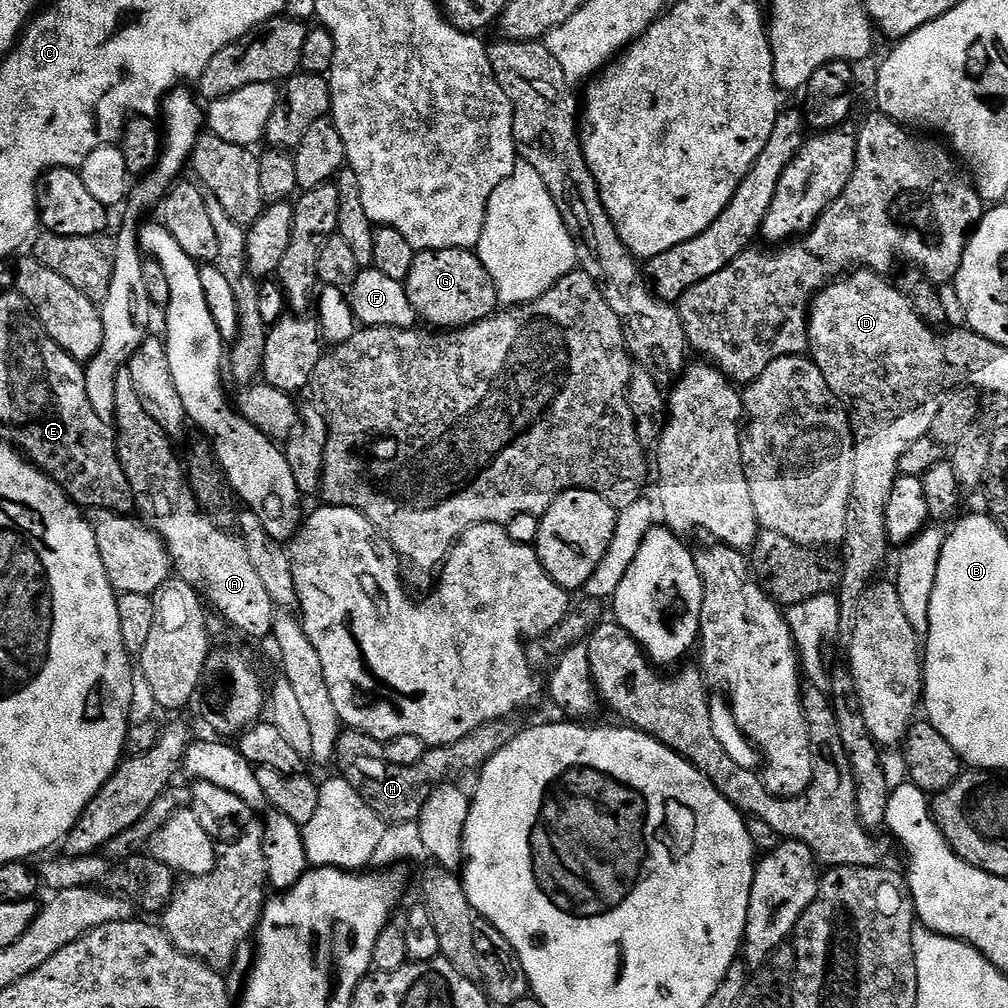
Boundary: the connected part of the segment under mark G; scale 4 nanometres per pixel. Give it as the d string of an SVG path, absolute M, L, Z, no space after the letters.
M466 248L417 253L404 285L417 317L438 330L459 330L489 320L501 307L494 278L486 274L475 251Z

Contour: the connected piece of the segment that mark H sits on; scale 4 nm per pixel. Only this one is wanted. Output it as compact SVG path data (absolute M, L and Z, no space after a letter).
M516 718L490 720L458 742L429 747L423 755L413 759L416 760L413 764L391 764L381 741L361 732L344 730L338 738L334 764L340 767L339 775L343 780L350 782L350 786L354 786L354 790L358 790L365 802L389 825L416 822L433 790L455 781L455 776L463 772L475 773L483 768L486 761L494 758L494 754L498 754L498 750L505 748L521 731L522 724Z

